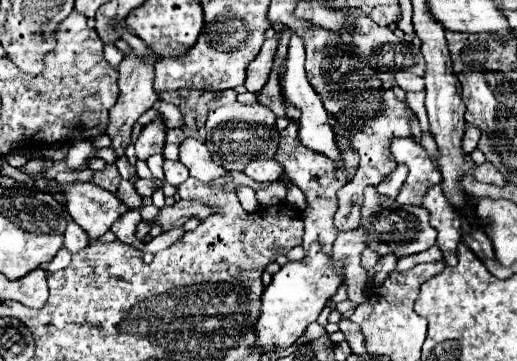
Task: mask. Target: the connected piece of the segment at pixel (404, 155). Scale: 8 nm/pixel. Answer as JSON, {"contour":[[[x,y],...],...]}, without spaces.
{"contour":[[[393,138],[391,154],[395,156],[395,162],[405,164],[409,168],[409,176],[407,176],[397,200],[401,204],[421,206],[427,188],[443,180],[441,172],[429,160],[425,148],[419,146],[413,138]]]}

